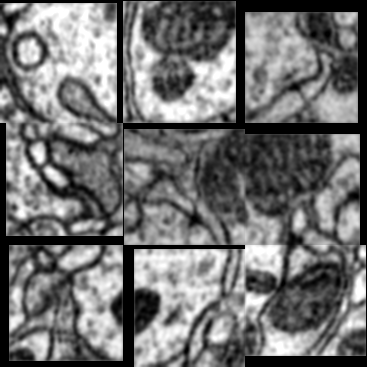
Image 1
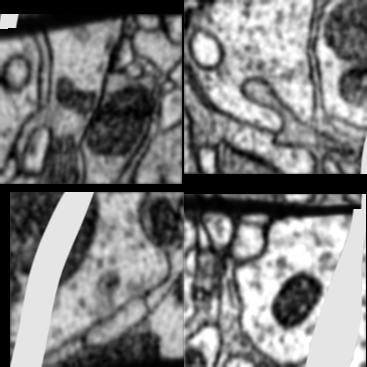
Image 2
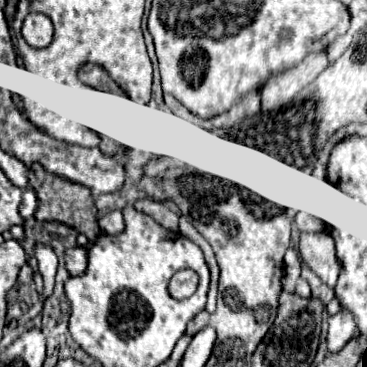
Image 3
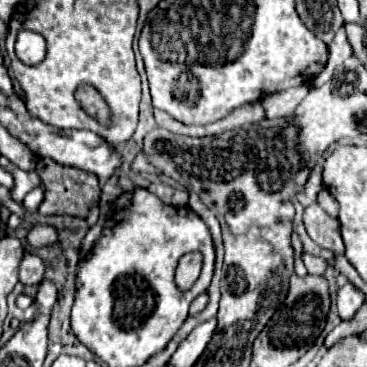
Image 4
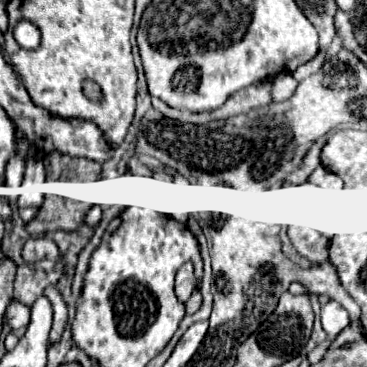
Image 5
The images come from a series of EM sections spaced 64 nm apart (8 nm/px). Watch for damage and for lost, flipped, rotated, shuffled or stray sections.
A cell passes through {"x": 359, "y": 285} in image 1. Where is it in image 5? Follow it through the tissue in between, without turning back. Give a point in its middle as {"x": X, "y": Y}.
{"x": 334, "y": 318}

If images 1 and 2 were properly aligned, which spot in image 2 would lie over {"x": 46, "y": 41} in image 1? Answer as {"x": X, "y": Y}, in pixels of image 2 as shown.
{"x": 226, "y": 43}

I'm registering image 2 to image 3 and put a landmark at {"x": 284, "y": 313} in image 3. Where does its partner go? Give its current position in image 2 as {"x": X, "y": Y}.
{"x": 110, "y": 96}

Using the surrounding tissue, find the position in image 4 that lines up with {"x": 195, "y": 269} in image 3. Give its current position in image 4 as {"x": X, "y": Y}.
{"x": 204, "y": 249}

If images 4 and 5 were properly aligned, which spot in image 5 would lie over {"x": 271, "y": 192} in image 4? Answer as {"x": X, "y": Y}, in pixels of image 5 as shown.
{"x": 265, "y": 180}

